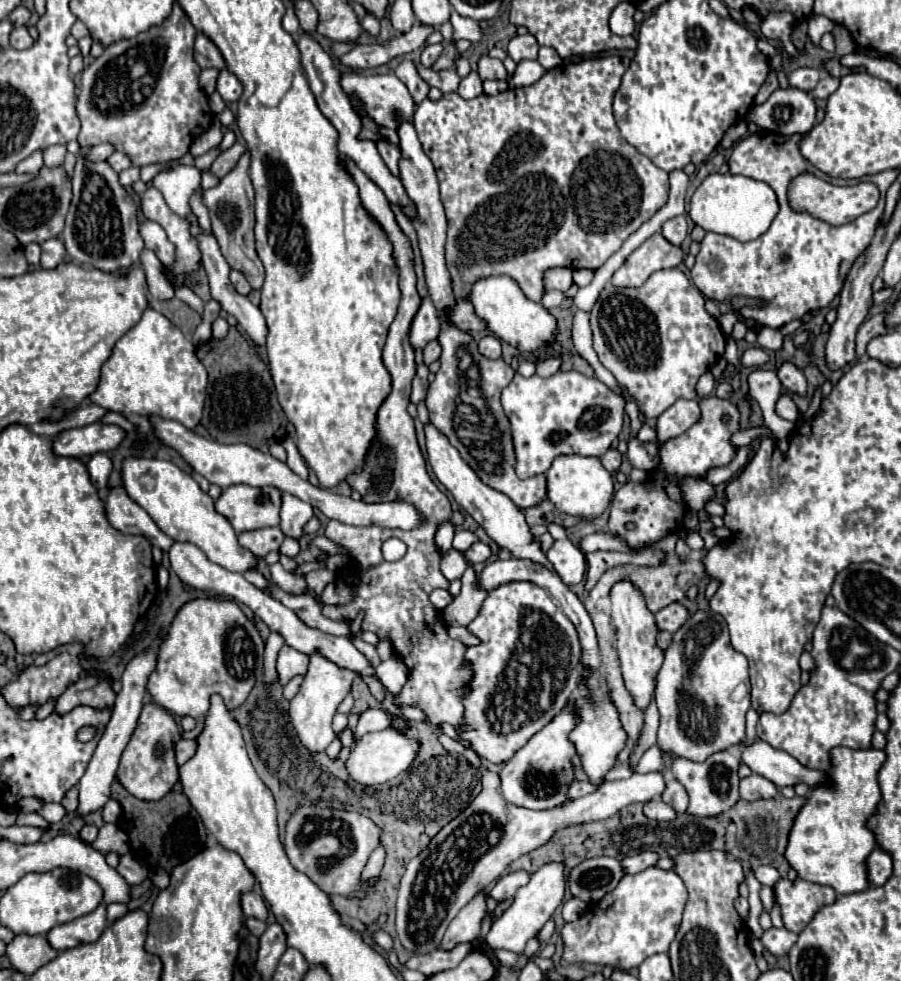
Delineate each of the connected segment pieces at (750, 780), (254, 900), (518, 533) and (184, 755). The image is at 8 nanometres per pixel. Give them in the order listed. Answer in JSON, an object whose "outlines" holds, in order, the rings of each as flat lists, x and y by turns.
{"outlines":[[[752,773,750,777,740,779,740,797,746,799,746,801,772,799,776,793,778,793,778,787,762,775]],[[248,891,242,895,242,913,246,917,256,917,260,921,268,919,268,907,258,891]],[[426,425,424,431,426,431,428,461,430,461,436,477,440,479,440,483,444,483,446,489,454,495,454,501,468,515,474,517,474,521,488,533,488,537,492,541,498,543,498,547,508,549,514,559,530,559,530,561,546,567,548,571,554,571,554,567,550,565,546,553,542,551,542,545,540,545,538,537,532,535,530,525,526,523,524,511,518,509,504,493,498,493,498,491,490,489,488,485,482,485,482,481,478,481,478,475,462,461,460,453,446,441,446,437,442,433,438,433,438,429,434,429,432,425]],[[180,739,180,741,176,743,176,763,178,763,178,765,184,765,192,755,194,755,194,741]]]}

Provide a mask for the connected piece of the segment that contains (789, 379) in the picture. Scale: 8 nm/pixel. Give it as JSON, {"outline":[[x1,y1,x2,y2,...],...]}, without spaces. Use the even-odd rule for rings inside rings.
{"outline":[[784,361,780,367,778,367,778,379,782,383,782,387,788,391,788,393,798,393,798,395,804,395,806,393,806,377,804,373,790,361]]}

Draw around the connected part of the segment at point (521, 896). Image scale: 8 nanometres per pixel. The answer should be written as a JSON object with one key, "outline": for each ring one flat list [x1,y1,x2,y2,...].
{"outline":[[546,863,544,867,540,867,536,873,532,873,528,885,518,889,514,903,498,919,494,919,484,939,486,945,490,949,508,949,514,953,522,953,526,947,526,941,544,927,544,923,552,917,554,909,562,903,564,891,566,891,564,863]]}

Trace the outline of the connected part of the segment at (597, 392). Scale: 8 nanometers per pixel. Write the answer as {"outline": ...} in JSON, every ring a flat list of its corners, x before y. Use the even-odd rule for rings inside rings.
{"outline":[[558,371,556,375,548,379,542,379,538,375,532,375,530,379,526,379,522,375,516,375,514,381,502,391,502,407,514,429,516,473,522,479,528,479,538,473,546,473,546,469,550,469,552,465,552,459,562,453,600,457,602,453,610,449,612,441,618,437,622,429,622,419,624,419,624,399,612,393,596,377,584,377,576,371,566,371,566,373]]}

